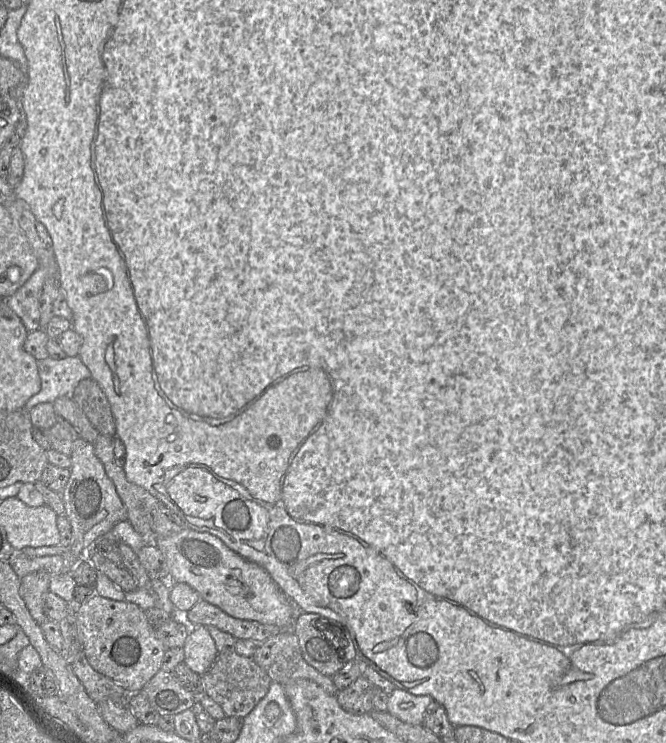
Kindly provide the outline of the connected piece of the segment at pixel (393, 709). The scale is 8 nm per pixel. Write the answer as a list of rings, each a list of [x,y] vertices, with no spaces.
[[[395,689],[389,695],[387,712],[411,725],[423,725],[427,707],[435,701],[428,695],[414,695],[402,689]]]

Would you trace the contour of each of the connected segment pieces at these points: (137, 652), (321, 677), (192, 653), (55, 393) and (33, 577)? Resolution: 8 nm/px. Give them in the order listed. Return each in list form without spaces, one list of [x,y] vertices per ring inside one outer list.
[[[95,595],[75,606],[81,649],[89,664],[97,672],[111,678],[130,693],[142,690],[161,669],[168,648],[157,637],[144,610],[138,605]]]
[[[292,630],[282,631],[258,643],[252,658],[274,682],[285,685],[297,679],[307,679],[328,694],[336,695],[338,691],[330,676],[320,673],[305,661],[298,637]]]
[[[185,621],[190,633],[183,646],[184,662],[198,675],[203,675],[213,664],[219,651],[207,627]]]
[[[50,356],[37,362],[41,390],[32,396],[23,409],[30,411],[40,403],[53,403],[61,396],[72,398],[81,380],[91,378],[89,369],[79,356],[55,360]]]
[[[36,571],[27,574],[20,580],[20,596],[39,625],[48,619],[44,612],[44,600],[45,594],[49,591],[51,576],[47,571]]]

